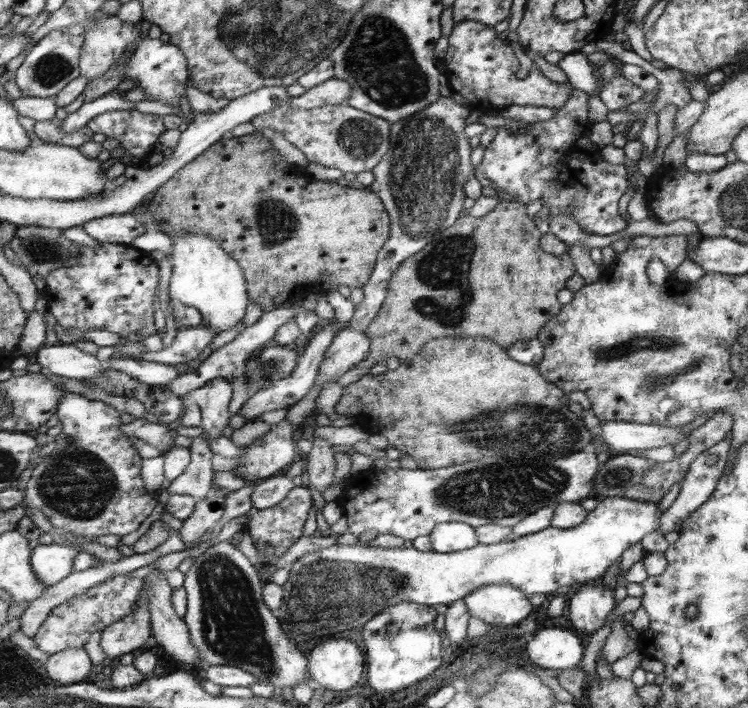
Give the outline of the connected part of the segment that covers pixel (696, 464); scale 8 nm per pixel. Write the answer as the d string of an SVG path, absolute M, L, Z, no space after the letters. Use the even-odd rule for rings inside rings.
M722 440L721 443L714 445L714 447L708 448L708 450L702 452L697 460L692 462L690 468L686 472L684 480L681 482L681 488L676 500L672 505L667 508L663 515L659 517L659 526L658 532L660 534L666 534L673 530L674 525L679 520L682 520L684 517L688 517L691 512L694 512L697 508L700 508L704 502L710 498L710 495L714 493L720 477L722 477L722 472L726 469L726 464L729 460L729 452L731 442L728 440Z

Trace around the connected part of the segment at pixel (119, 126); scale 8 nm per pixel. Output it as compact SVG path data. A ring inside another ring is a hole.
M135 108L110 110L103 112L87 122L87 127L94 133L102 133L106 138L115 138L130 152L140 159L140 165L148 160L154 146L165 131L163 116L145 114Z

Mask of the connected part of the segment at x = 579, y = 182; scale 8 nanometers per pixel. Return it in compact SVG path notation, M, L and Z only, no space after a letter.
M576 88L571 90L570 100L562 108L554 108L555 117L544 120L541 123L532 123L531 130L524 134L510 134L503 128L497 128L491 144L485 148L482 162L476 168L476 178L480 184L490 186L495 190L508 190L519 197L514 201L522 201L522 204L530 204L537 198L543 200L550 210L550 217L556 214L566 214L572 217L584 230L590 234L609 235L620 232L627 221L620 218L618 212L618 200L626 194L629 188L626 180L624 164L608 164L600 154L601 148L589 139L593 122L588 120L588 92L582 92Z

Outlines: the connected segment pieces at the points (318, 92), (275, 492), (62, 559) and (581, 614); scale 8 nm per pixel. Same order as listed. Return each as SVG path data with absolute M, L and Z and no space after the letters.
M333 77L298 97L291 97L290 102L293 109L313 109L327 104L346 104L350 95L351 86Z
M285 473L254 483L250 500L252 506L260 510L276 506L295 488L293 479L287 478Z
M34 544L32 547L32 564L36 575L43 584L58 584L73 572L74 559L78 550L59 546L59 544Z
M587 583L578 588L568 600L568 618L574 628L592 635L605 625L606 616L614 610L614 593L601 583Z

